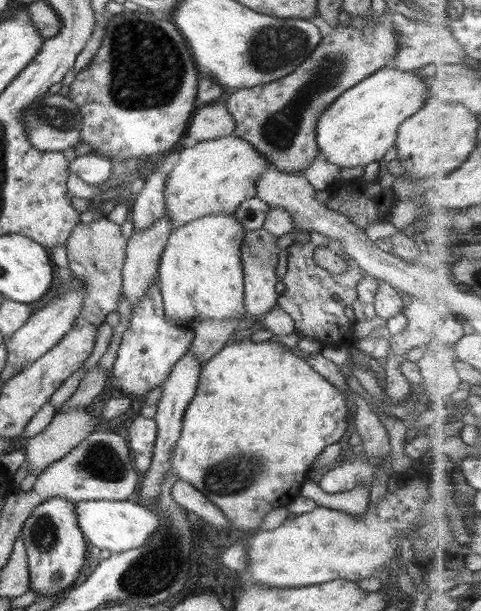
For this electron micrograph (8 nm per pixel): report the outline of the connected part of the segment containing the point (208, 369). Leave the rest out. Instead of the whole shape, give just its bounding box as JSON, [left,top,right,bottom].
[171,339,348,530]

